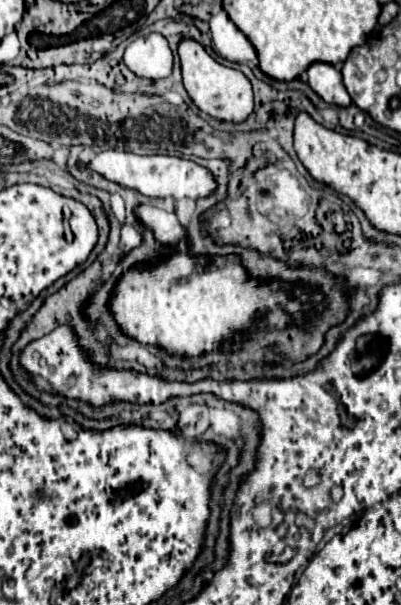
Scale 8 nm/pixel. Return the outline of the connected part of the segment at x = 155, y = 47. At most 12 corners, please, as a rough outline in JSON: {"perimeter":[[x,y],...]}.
{"perimeter":[[160,33],[126,47],[124,63],[140,77],[172,71],[172,51]]}

